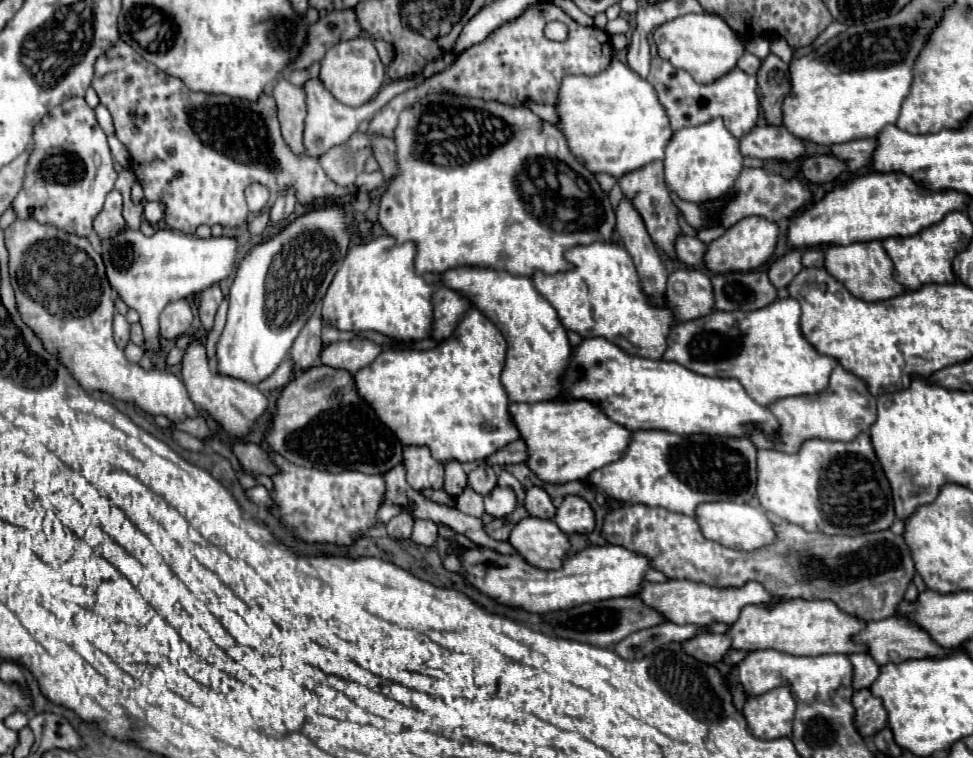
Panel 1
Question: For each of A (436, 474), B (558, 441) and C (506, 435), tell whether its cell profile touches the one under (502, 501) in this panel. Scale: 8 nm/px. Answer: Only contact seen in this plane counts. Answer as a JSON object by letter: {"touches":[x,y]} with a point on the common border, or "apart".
{"A":"apart","B":"apart","C":"apart"}

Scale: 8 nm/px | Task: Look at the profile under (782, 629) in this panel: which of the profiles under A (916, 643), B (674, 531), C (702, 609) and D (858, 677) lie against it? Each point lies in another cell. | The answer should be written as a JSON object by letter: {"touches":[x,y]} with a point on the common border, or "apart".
{"A":{"touches":[863,642]},"B":{"touches":[827,600]},"C":{"touches":[747,605]},"D":{"touches":[857,652]}}

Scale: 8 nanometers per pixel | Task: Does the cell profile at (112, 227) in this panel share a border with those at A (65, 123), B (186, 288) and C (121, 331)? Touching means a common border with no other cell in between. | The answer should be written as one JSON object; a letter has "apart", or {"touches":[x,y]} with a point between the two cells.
{"A":{"touches":[100,210]},"B":{"touches":[112,236]},"C":"apart"}

